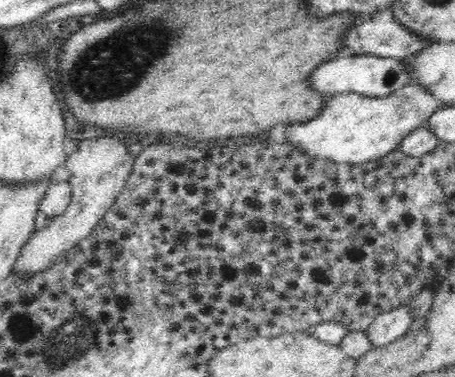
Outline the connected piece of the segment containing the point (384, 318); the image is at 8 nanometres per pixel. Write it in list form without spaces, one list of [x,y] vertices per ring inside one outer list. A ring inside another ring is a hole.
[[[404,304],[379,314],[372,324],[366,327],[365,331],[372,349],[386,346],[407,334],[408,328],[415,320],[408,306],[409,304]]]

